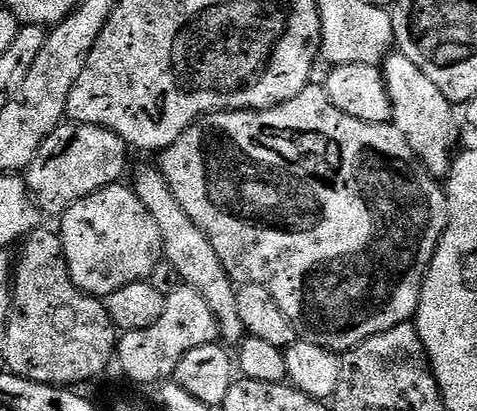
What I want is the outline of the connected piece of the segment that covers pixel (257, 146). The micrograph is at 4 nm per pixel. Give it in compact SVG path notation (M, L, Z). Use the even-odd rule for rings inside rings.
M312 84L306 86L297 96L293 96L293 100L268 110L222 110L216 114L206 114L198 122L194 122L172 146L162 150L158 158L158 168L165 176L173 196L177 198L181 208L185 208L185 216L189 216L189 220L193 220L193 224L197 224L197 228L201 228L201 232L205 232L205 236L209 236L209 244L213 244L213 249L217 252L217 257L221 259L221 264L225 268L225 272L231 277L231 281L236 284L261 284L261 288L265 288L269 292L269 296L273 296L273 300L277 300L277 308L281 308L281 312L285 312L289 324L293 324L296 335L302 341L309 344L318 344L320 348L325 348L326 350L346 352L381 332L389 332L389 328L397 328L397 324L412 321L418 315L423 281L427 275L429 264L435 255L435 249L438 248L441 236L447 227L447 192L444 183L440 179L435 178L432 174L428 174L426 168L415 161L415 153L413 148L409 148L409 140L391 122L373 124L365 120L357 120L353 116L345 116L345 112L333 108L333 100L329 100L327 91L322 85Z

